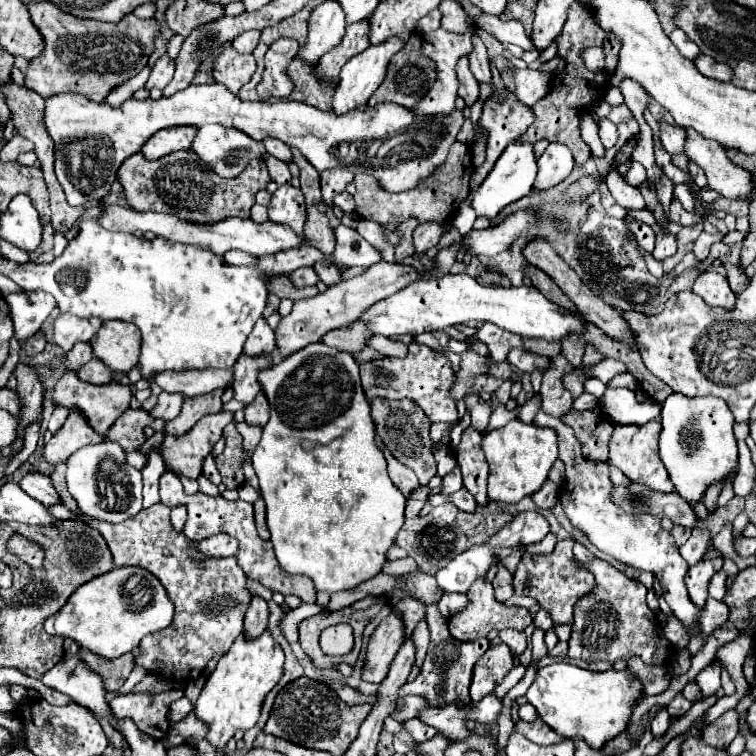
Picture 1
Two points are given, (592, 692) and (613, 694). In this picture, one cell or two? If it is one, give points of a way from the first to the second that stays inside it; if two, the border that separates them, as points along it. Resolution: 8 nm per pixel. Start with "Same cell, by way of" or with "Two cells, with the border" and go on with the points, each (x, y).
Same cell, by way of (601, 697)

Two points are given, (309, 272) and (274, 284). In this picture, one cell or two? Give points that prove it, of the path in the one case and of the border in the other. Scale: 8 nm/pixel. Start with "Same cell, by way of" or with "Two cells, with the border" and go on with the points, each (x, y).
Two cells, with the border (290, 276), (292, 282), (294, 282), (294, 284), (297, 287), (301, 288), (315, 286)

